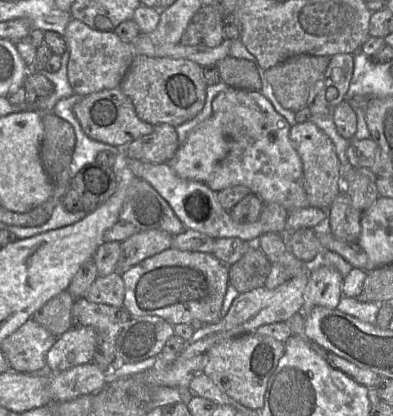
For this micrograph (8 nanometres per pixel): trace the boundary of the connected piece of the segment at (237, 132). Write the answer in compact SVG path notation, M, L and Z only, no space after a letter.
M229 87L213 99L212 116L222 125L229 141L229 151L205 181L210 189L219 192L228 187L243 185L265 203L278 203L289 212L310 206L304 189L302 161L289 138L291 126L276 112L267 98L258 92Z

